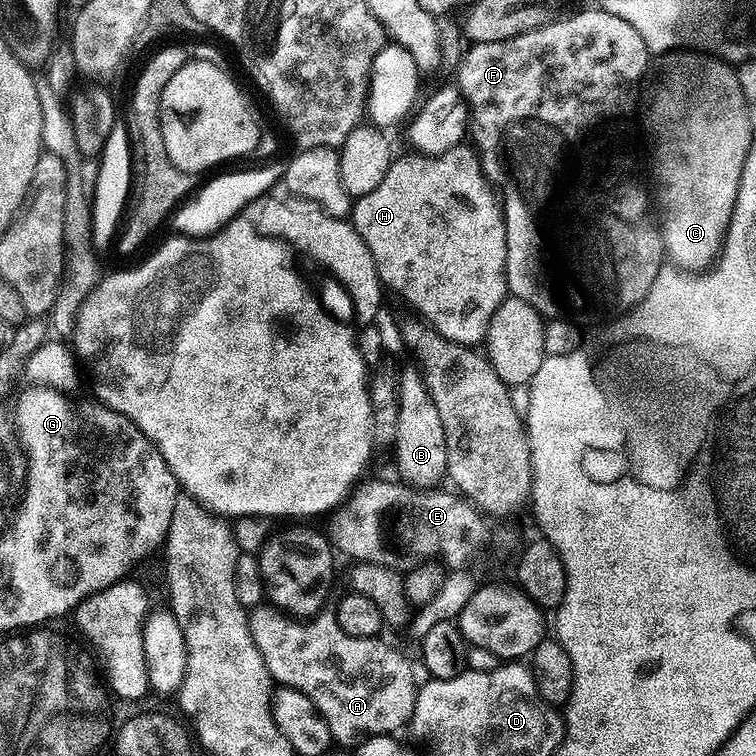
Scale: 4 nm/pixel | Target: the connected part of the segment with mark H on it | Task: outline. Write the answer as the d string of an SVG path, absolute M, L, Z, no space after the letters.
M464 147L450 148L440 156L411 154L412 156L404 156L401 160L400 157L393 159L392 165L386 170L386 178L382 178L382 182L378 182L378 187L375 190L370 190L370 194L355 197L354 203L351 205L350 223L358 230L362 242L366 242L366 250L370 250L370 254L374 258L374 266L380 275L381 285L387 291L389 288L390 291L397 292L406 303L413 304L421 312L417 313L446 338L459 344L476 346L479 345L479 340L481 343L487 337L488 323L494 310L498 310L498 306L509 295L508 279L504 273L506 230L504 229L501 201L498 199L493 185L488 183L488 177L485 176L484 169L480 166L479 155L471 147L468 147L469 149Z

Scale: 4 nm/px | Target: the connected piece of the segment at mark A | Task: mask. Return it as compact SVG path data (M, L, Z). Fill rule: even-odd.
M257 606L253 607L248 612L248 625L250 626L250 634L254 638L254 646L258 646L258 650L262 654L262 658L266 662L268 672L272 676L273 681L277 685L285 688L293 688L302 694L306 694L306 698L310 698L310 702L314 702L316 709L324 715L326 726L330 726L330 734L333 741L337 745L349 744L355 745L357 742L369 736L386 736L389 734L399 733L399 728L409 723L414 714L414 702L416 701L416 694L418 686L414 682L414 678L410 678L410 660L409 657L404 657L402 653L396 648L391 648L388 644L383 644L383 639L380 638L350 638L350 634L346 634L342 630L342 626L338 626L335 615L329 614L327 611L321 610L311 617L307 622L300 618L293 618L287 612L281 612L279 608L271 606Z

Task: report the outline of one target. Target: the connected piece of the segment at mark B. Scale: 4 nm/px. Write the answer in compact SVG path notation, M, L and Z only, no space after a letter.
M419 371L399 373L398 395L396 398L396 448L395 475L407 487L413 490L432 490L441 479L445 479L448 471L446 462L446 438L442 434L442 420L438 418L438 410L424 386Z

